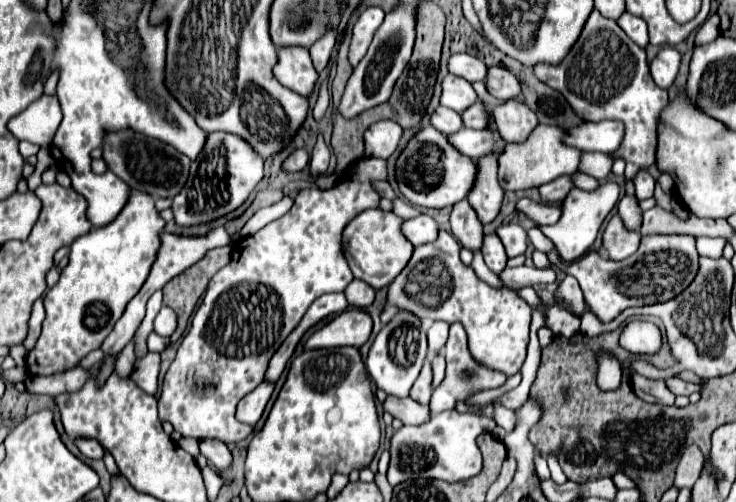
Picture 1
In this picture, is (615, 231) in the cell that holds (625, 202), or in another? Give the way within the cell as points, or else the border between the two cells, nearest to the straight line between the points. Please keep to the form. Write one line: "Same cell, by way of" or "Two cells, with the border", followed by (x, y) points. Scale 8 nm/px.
Two cells, with the border (618, 216), (619, 218), (621, 218), (621, 220), (623, 220), (624, 225), (627, 226), (628, 229), (639, 230)

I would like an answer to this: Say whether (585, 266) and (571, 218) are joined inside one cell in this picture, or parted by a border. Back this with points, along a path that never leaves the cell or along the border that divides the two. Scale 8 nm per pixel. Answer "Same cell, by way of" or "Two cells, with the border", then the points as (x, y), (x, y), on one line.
Two cells, with the border (554, 247), (556, 247), (558, 255), (560, 255), (560, 258), (564, 262), (577, 261), (580, 257), (583, 257), (590, 250)

